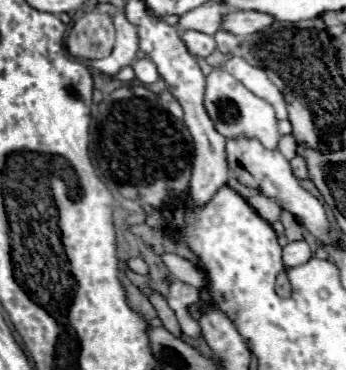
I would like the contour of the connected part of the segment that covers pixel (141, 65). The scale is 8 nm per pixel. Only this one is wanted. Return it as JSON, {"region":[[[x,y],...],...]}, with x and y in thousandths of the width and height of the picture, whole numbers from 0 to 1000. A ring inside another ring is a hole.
{"region":[[[413,157],[413,162],[390,162],[384,168],[384,189],[390,189],[390,205],[402,222],[413,227],[442,227],[460,216],[460,195],[454,195],[454,178],[431,162],[431,157]]]}

